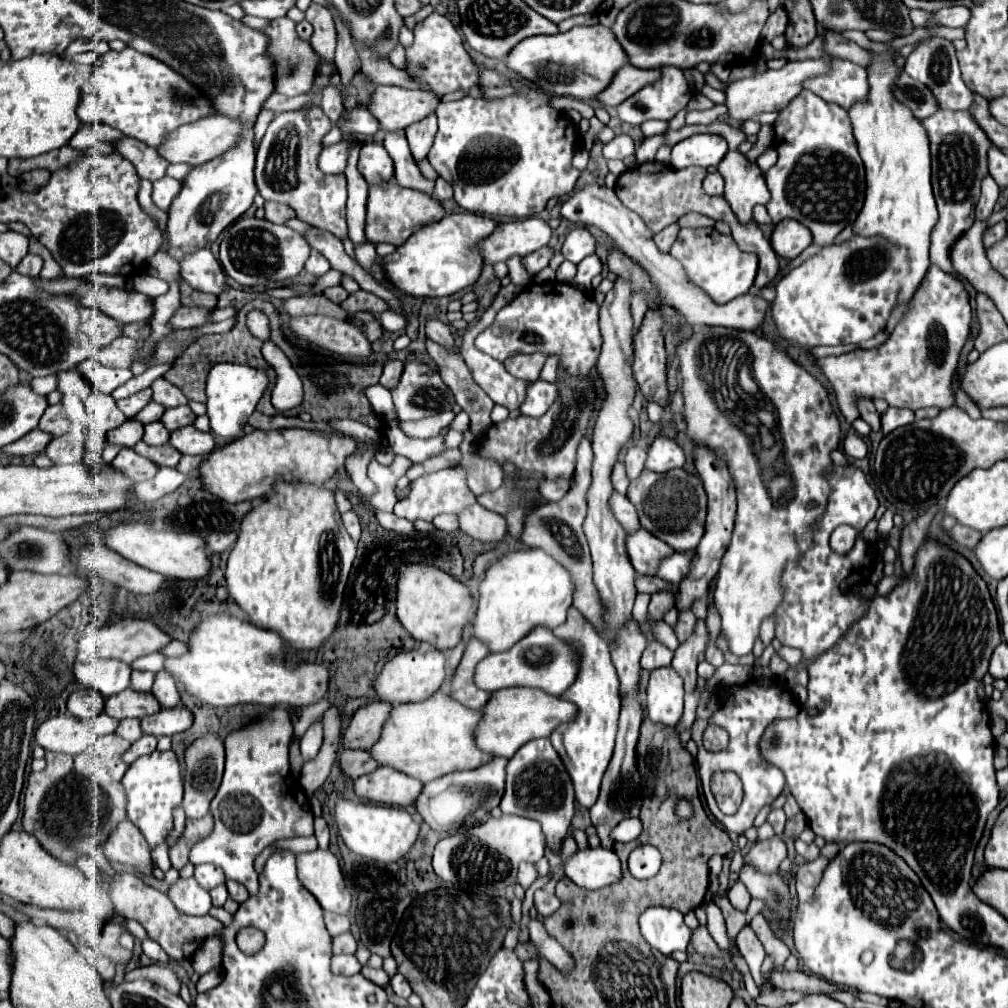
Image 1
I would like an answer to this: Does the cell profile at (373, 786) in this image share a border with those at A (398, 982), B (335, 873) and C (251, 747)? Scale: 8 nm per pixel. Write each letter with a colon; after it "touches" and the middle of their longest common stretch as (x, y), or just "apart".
A: apart
B: apart
C: apart

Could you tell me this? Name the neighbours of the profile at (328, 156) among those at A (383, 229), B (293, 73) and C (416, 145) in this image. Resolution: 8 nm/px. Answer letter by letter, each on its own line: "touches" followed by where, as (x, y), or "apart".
A: apart
B: apart
C: apart

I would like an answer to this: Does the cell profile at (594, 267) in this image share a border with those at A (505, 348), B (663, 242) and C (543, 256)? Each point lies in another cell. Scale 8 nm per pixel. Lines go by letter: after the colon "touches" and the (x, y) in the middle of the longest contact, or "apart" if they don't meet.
A: touches (579, 288)
B: apart
C: apart

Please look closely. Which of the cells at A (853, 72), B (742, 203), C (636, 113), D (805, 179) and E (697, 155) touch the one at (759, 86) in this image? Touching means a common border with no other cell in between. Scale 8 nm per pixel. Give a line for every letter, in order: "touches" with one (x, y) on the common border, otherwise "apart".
A: touches (815, 75)
B: apart
C: apart
D: touches (790, 101)
E: apart

